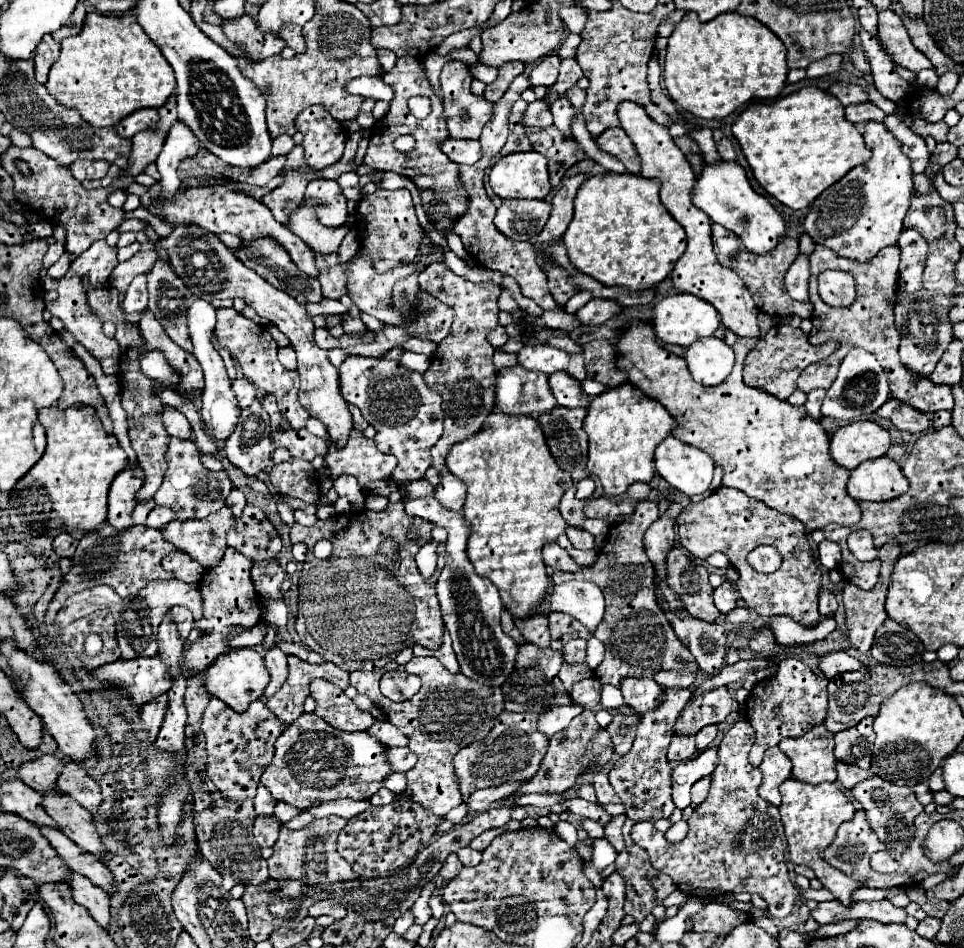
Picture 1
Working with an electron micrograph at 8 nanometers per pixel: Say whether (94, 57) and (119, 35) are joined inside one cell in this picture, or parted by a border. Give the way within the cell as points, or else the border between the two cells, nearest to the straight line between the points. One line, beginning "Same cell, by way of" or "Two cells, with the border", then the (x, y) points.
Same cell, by way of (102, 34)

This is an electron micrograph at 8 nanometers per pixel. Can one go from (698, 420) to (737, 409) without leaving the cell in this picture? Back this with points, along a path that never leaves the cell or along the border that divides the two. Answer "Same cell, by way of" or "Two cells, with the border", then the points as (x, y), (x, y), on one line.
Same cell, by way of (717, 414)

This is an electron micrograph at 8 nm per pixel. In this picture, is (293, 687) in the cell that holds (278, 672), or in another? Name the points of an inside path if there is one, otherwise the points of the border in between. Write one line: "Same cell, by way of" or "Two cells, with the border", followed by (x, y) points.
Two cells, with the border (265, 699), (272, 697), (285, 683), (288, 677), (288, 656)

